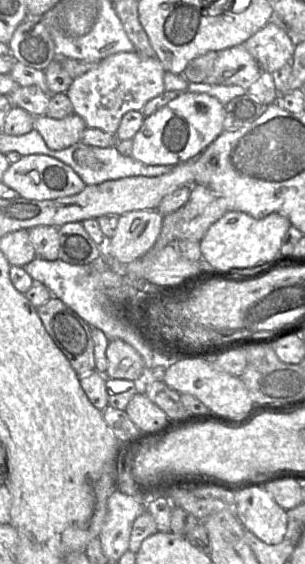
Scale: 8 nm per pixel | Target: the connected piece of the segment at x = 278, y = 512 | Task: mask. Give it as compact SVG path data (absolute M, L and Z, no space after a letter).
M244 487L232 492L236 516L245 528L268 545L282 542L287 530L287 511L273 497L258 487Z

